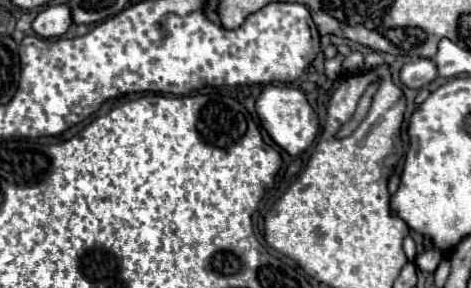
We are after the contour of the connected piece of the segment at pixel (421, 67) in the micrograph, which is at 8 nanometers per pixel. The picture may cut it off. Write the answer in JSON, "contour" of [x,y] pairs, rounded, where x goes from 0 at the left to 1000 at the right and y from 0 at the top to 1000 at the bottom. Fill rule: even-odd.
{"contour":[[[907,201],[856,222],[847,243],[847,278],[864,306],[885,306],[885,313],[919,285],[924,264],[928,264],[928,229],[919,229],[919,208],[907,208]]]}

